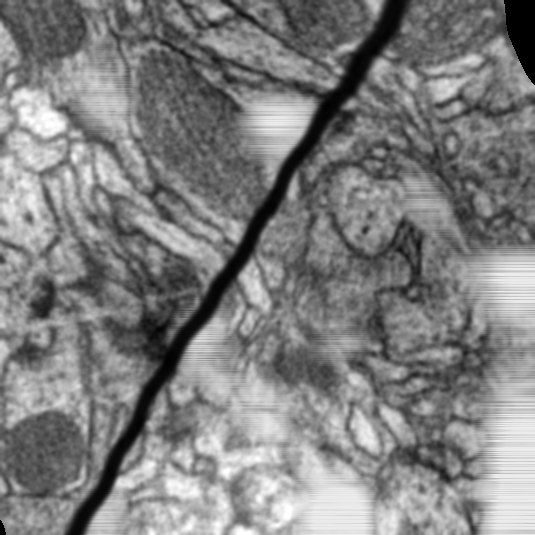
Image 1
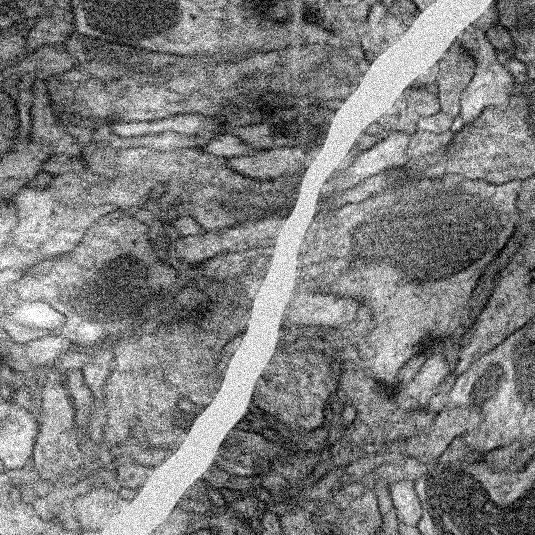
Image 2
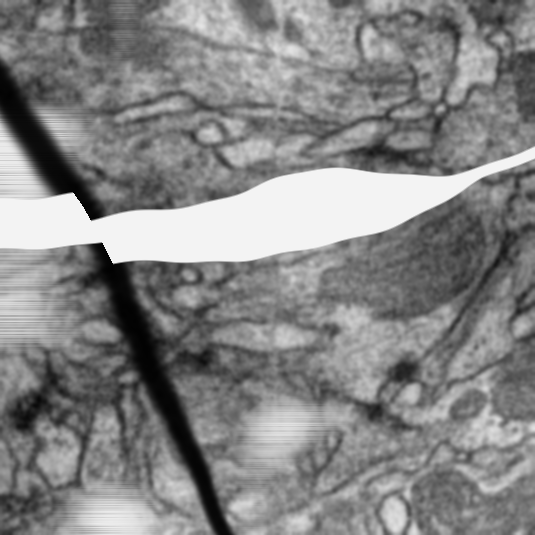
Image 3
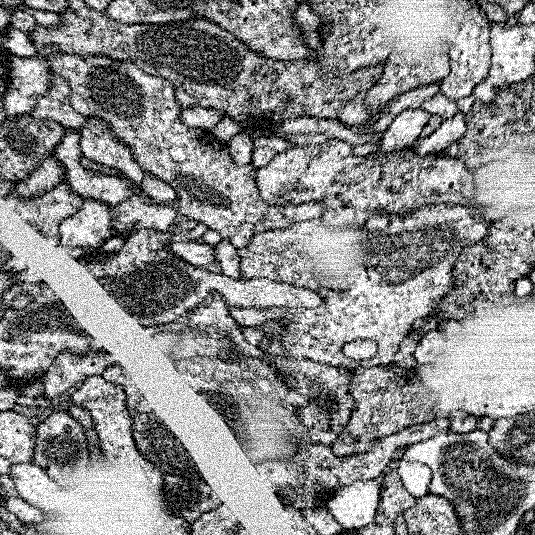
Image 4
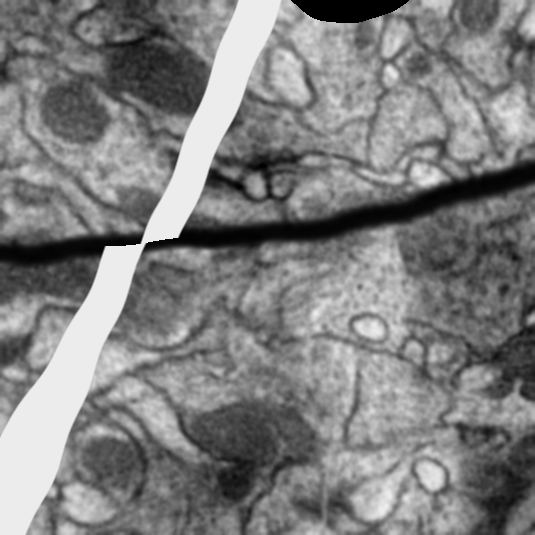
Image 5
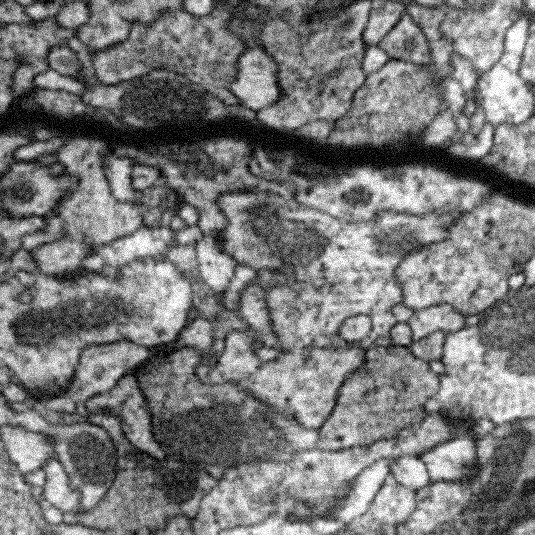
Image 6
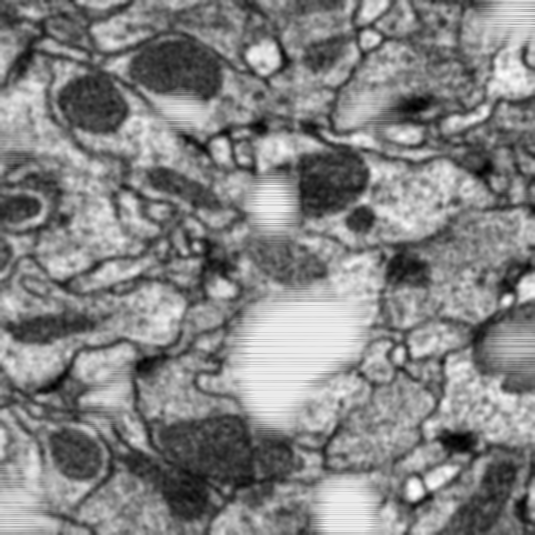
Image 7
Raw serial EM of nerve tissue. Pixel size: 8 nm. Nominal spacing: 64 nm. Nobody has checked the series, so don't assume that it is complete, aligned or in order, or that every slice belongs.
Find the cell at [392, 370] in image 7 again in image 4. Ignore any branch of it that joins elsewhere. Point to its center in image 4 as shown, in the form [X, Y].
[374, 281]

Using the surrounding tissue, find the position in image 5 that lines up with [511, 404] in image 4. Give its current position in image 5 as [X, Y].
[522, 419]

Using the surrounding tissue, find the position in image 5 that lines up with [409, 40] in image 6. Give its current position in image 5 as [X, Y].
[417, 60]

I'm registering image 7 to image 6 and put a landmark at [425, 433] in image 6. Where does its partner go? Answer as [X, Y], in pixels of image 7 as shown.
[422, 450]

